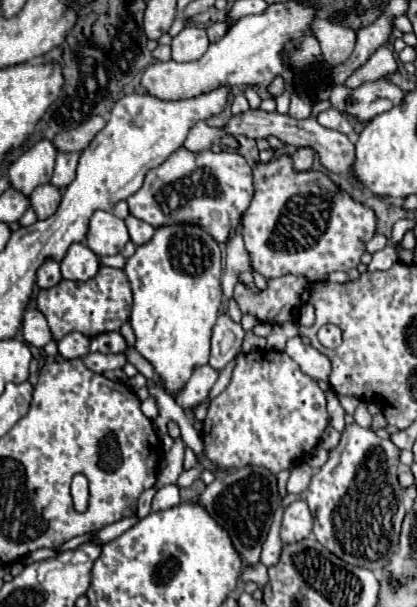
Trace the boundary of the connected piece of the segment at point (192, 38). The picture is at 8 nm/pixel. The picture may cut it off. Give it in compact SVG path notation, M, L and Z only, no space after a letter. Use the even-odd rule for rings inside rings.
M186 26L176 38L172 38L172 60L192 62L198 60L208 48L208 36L204 28Z

